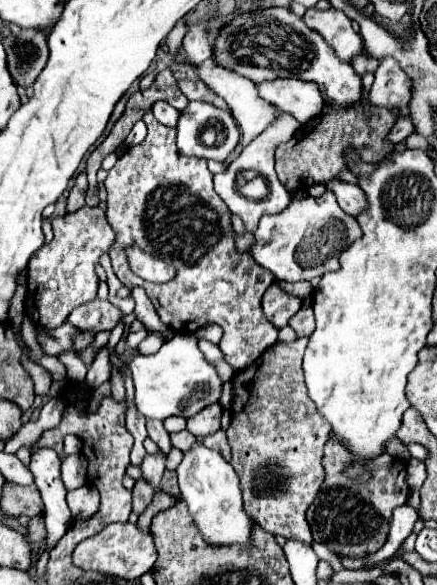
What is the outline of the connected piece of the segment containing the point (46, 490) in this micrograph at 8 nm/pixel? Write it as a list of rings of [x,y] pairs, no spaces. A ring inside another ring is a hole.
[[[48,447],[32,449],[30,471],[46,505],[44,521],[48,531],[48,547],[52,547],[70,527],[72,515],[66,503],[66,487],[60,477],[60,455]]]

